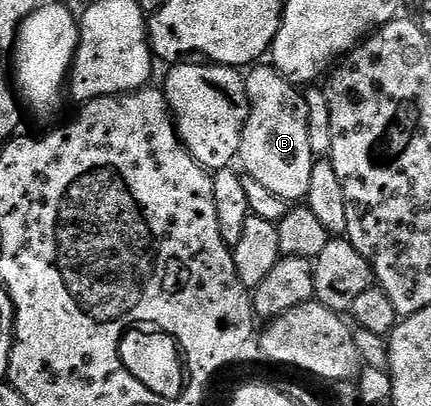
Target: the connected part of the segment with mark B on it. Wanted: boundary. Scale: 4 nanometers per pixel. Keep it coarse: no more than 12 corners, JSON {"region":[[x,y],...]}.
{"region":[[271,65],[247,72],[239,162],[304,201],[314,156],[307,98]]}

